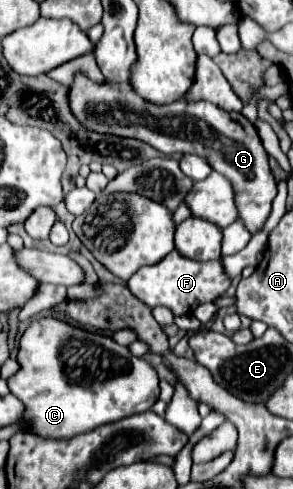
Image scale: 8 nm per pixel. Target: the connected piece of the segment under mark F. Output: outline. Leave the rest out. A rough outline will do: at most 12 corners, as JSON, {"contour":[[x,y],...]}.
{"contour":[[172,251],[142,267],[128,289],[150,307],[188,315],[222,297],[222,257]]}

